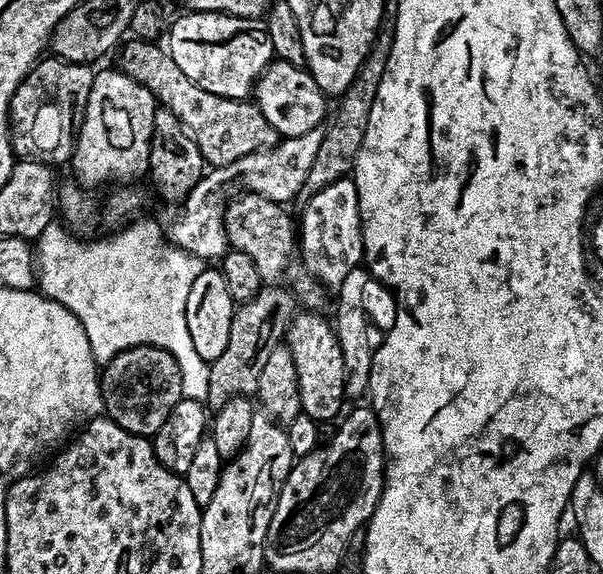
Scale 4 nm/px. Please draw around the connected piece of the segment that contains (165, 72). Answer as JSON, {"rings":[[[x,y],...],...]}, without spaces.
{"rings":[[[138,39],[129,41],[118,50],[118,53],[120,52],[118,68],[133,78],[138,85],[145,86],[162,108],[177,115],[184,129],[197,143],[208,166],[228,165],[241,159],[241,155],[256,153],[259,149],[270,149],[275,144],[277,140],[275,128],[271,126],[269,119],[265,119],[265,115],[254,100],[238,101],[213,95],[213,91],[197,87],[197,83],[193,83],[193,79],[189,79],[189,75],[181,71],[181,67],[173,63],[170,52],[162,44]]]}

